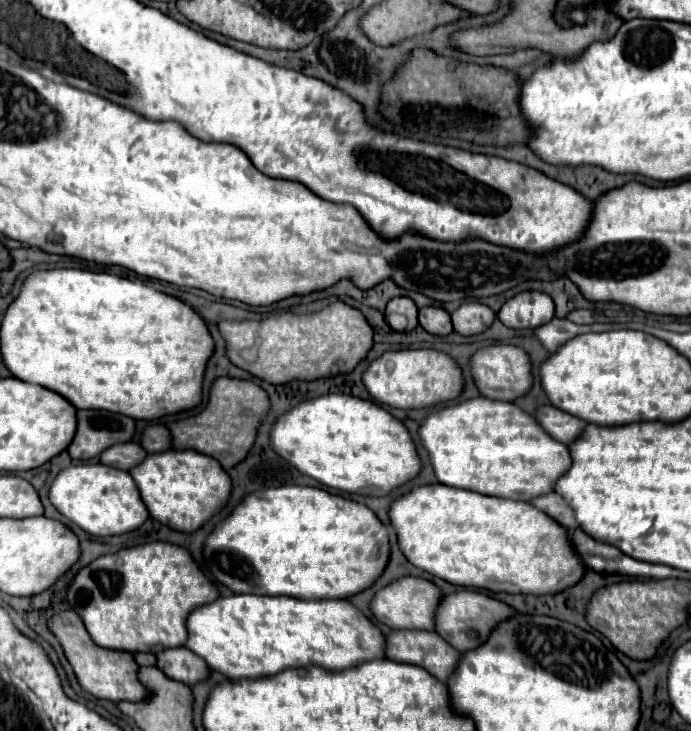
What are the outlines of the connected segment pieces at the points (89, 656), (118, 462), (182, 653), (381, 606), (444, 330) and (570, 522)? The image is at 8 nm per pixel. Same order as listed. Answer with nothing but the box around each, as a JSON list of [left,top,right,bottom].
[[49,612,147,702],[99,442,147,470],[157,648,209,684],[371,578,443,630],[419,306,453,336],[531,492,577,528]]

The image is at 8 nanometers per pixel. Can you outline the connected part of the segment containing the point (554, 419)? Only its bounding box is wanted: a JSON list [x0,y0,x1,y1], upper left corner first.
[537,406,587,444]

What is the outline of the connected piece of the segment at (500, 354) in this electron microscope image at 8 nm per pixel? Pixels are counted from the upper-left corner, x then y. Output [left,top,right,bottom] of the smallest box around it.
[471,346,533,402]

